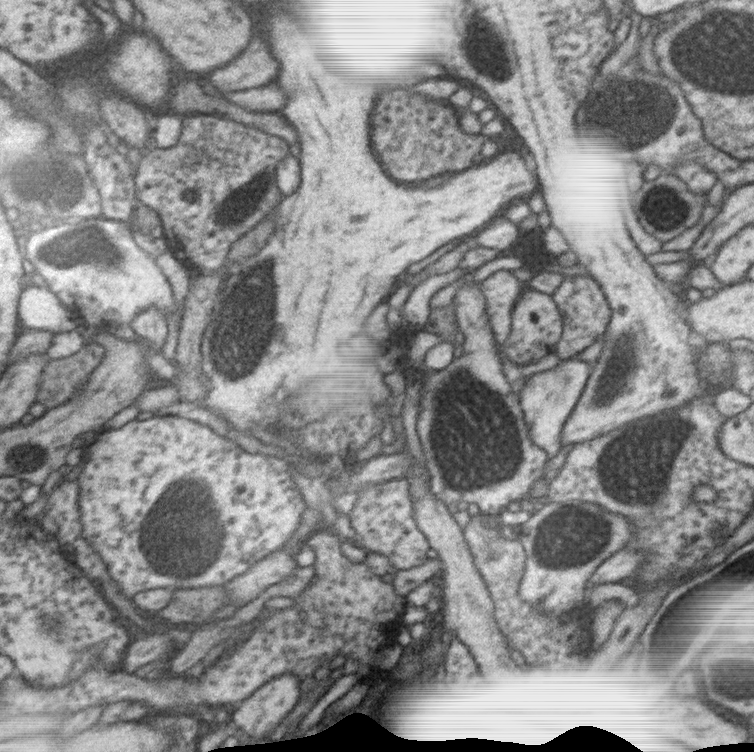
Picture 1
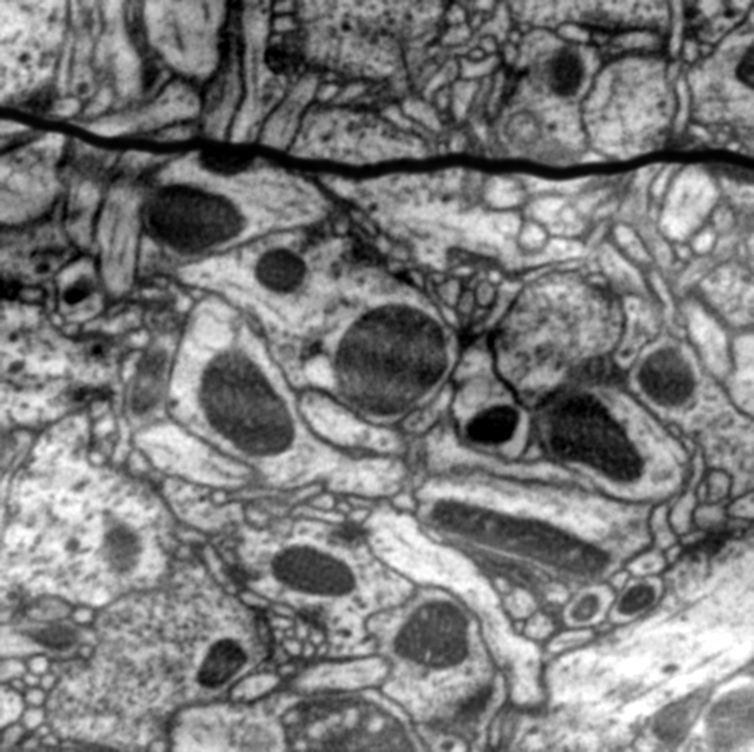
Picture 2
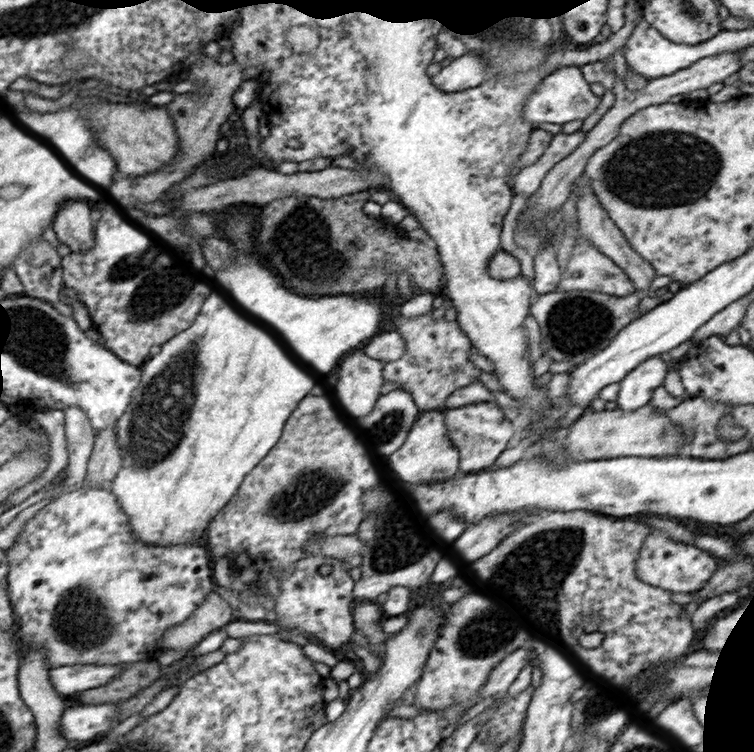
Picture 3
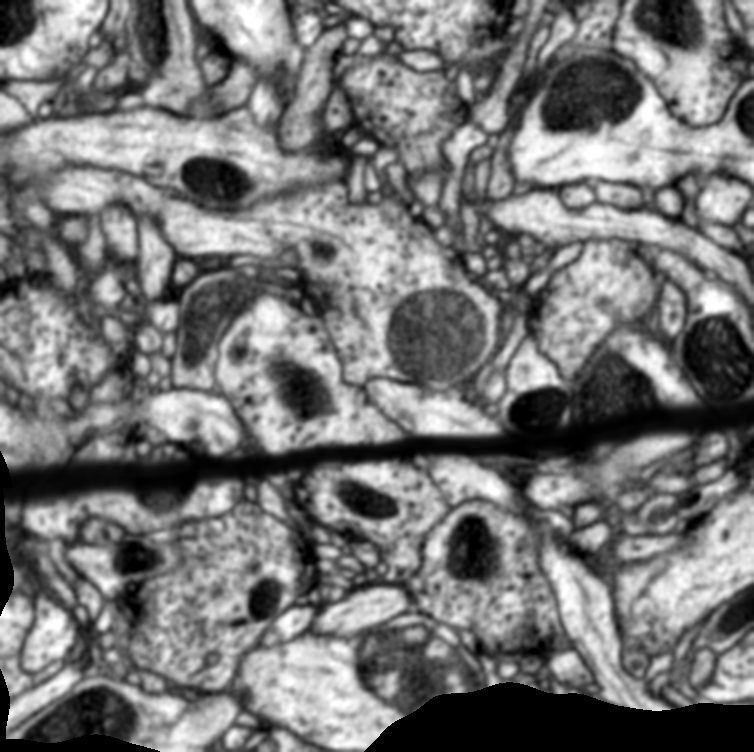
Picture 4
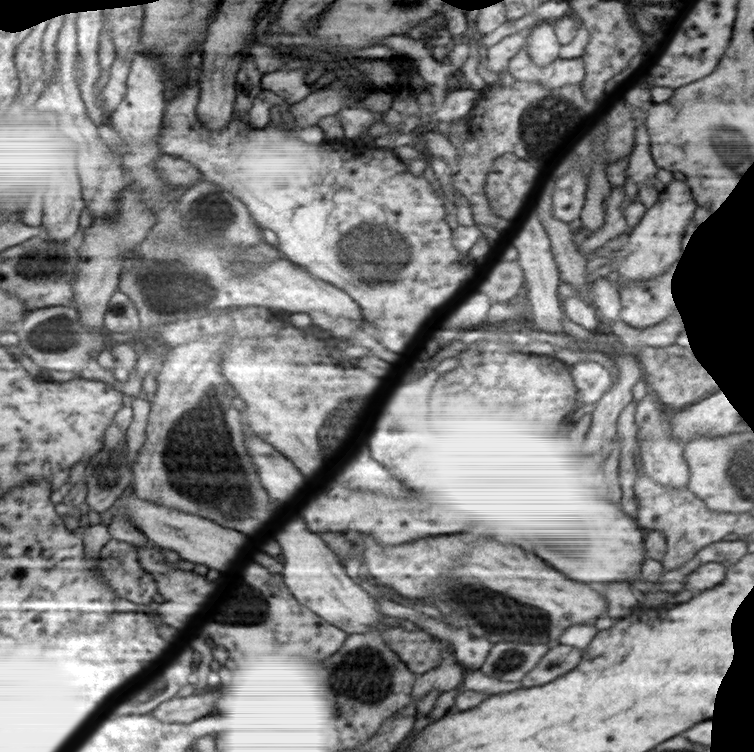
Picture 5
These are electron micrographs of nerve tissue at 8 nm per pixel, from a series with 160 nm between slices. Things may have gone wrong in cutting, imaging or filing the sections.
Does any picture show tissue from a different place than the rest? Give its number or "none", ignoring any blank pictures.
none

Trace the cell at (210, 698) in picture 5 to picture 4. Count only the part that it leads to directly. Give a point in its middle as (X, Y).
(296, 621)

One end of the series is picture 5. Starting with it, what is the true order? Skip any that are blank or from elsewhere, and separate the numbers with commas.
5, 2, 4, 1, 3

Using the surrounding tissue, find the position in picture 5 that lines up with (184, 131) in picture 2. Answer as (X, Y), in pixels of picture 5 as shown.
(167, 159)

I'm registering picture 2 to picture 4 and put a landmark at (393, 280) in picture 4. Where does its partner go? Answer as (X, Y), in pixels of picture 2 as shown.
(352, 302)

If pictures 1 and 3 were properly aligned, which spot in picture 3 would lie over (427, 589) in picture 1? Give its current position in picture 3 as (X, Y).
(339, 674)

